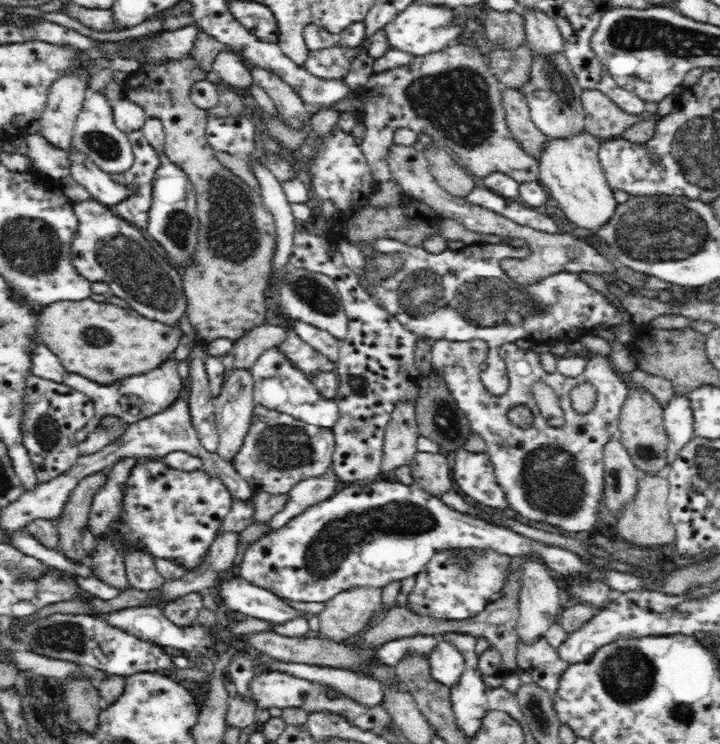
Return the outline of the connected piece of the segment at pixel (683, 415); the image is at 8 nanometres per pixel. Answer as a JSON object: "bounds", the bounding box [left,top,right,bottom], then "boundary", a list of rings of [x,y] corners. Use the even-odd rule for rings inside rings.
{"bounds":[664,396,693,469],"boundary":[[[678,396],[672,399],[670,406],[666,407],[664,413],[664,426],[667,432],[668,444],[667,469],[677,461],[681,450],[693,439],[692,434],[692,412],[686,396]]]}

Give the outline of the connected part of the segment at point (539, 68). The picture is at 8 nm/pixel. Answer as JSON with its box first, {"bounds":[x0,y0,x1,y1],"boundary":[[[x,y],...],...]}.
{"bounds":[519,50,586,137],"boundary":[[[531,50],[527,80],[519,90],[528,105],[531,122],[547,137],[577,134],[585,127],[586,113],[581,103],[583,88],[563,51],[558,54]]]}

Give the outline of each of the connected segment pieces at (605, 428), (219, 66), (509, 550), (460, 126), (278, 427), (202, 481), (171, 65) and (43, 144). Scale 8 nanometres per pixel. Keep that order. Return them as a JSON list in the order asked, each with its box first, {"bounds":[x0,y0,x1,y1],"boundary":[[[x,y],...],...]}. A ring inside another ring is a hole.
[{"bounds":[431,339,628,536],"boundary":[[[482,339],[468,342],[456,342],[449,340],[437,340],[431,345],[432,370],[437,376],[444,390],[452,401],[464,411],[470,421],[472,430],[476,436],[482,438],[487,446],[487,455],[492,465],[492,472],[496,482],[504,493],[506,508],[514,510],[517,518],[523,522],[534,520],[544,522],[550,526],[556,526],[563,530],[564,534],[571,533],[575,536],[579,532],[588,532],[598,524],[600,520],[600,508],[604,507],[603,496],[605,489],[605,464],[604,445],[608,436],[619,434],[619,418],[625,402],[628,387],[623,380],[616,375],[610,357],[606,354],[590,353],[587,365],[575,378],[564,376],[559,371],[547,372],[540,363],[539,354],[531,348],[520,348],[515,344],[508,344],[503,348],[505,366],[508,370],[509,384],[504,394],[492,394],[482,382],[482,364],[487,358],[489,344]],[[543,378],[558,395],[562,411],[565,413],[566,424],[560,428],[546,425],[546,421],[540,416],[540,412],[530,395],[530,386],[534,380]],[[590,382],[597,390],[597,403],[594,411],[582,415],[571,407],[571,400],[568,395],[570,390],[577,384]],[[513,410],[524,410],[529,418],[524,424],[512,422],[509,414]]]},{"bounds":[211,47,252,92],"boundary":[[[226,47],[214,56],[211,71],[218,74],[222,83],[233,85],[242,92],[245,92],[246,88],[252,84],[252,77],[248,73],[246,63]]]},{"bounds":[237,478,525,603],"boundary":[[[393,478],[366,484],[342,486],[319,505],[293,518],[284,528],[262,535],[248,545],[239,564],[237,575],[254,586],[269,590],[280,599],[295,602],[326,603],[350,586],[385,586],[393,580],[416,576],[436,554],[457,549],[492,549],[499,555],[514,559],[525,548],[525,537],[504,527],[472,516],[460,514],[442,499],[424,492],[418,485],[406,485]]]},{"bounds":[353,43,538,184],"boundary":[[[451,43],[442,50],[414,57],[409,66],[374,72],[365,85],[353,92],[362,104],[357,120],[366,127],[361,148],[376,182],[393,178],[390,148],[393,136],[402,128],[430,136],[437,146],[451,153],[469,175],[483,179],[500,173],[520,184],[538,182],[537,158],[521,150],[507,128],[500,102],[501,87],[478,48],[463,43]]]},{"bounds":[230,404,335,496],"boundary":[[[257,404],[250,419],[248,432],[240,448],[232,454],[230,463],[241,480],[250,485],[252,494],[284,496],[299,482],[307,481],[308,478],[323,480],[330,474],[335,446],[331,429],[321,429],[284,411],[268,409]]]},{"bounds":[120,462,233,569],"boundary":[[[151,462],[131,474],[127,486],[127,520],[120,531],[130,539],[139,538],[158,558],[171,558],[189,569],[202,560],[216,528],[232,508],[233,496],[219,478],[206,471],[187,473]]]},{"bounds":[106,29,279,346],"boundary":[[[161,29],[151,34],[124,34],[124,38],[108,38],[106,43],[112,46],[110,50],[124,54],[124,58],[132,58],[132,62],[136,62],[136,70],[128,74],[123,84],[123,94],[125,98],[142,106],[147,117],[156,117],[164,123],[166,153],[170,161],[189,176],[196,190],[200,217],[200,266],[192,266],[191,269],[180,273],[183,282],[184,316],[188,318],[194,334],[198,336],[196,342],[202,346],[219,338],[236,340],[242,336],[242,332],[260,326],[265,320],[266,307],[261,299],[264,298],[264,292],[272,280],[279,240],[275,215],[271,213],[268,204],[264,203],[264,196],[253,190],[240,175],[232,173],[220,163],[216,150],[208,142],[207,126],[210,114],[207,110],[194,106],[188,94],[190,86],[196,80],[206,78],[208,70],[201,67],[193,50],[188,50],[185,55],[152,55],[154,46],[162,42],[162,34],[164,42],[168,42],[168,30]]]},{"bounds":[23,134,72,182],"boundary":[[[28,134],[23,138],[24,146],[28,147],[28,157],[32,160],[32,170],[44,174],[60,182],[60,178],[72,178],[71,153],[51,144],[44,135]]]}]

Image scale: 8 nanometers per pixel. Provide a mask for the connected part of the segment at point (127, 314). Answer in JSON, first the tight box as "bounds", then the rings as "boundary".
{"bounds":[34,299,184,384],"boundary":[[[92,299],[47,304],[36,313],[34,333],[60,359],[68,372],[102,384],[160,366],[184,335],[177,326],[152,320],[132,308],[124,309]]]}

